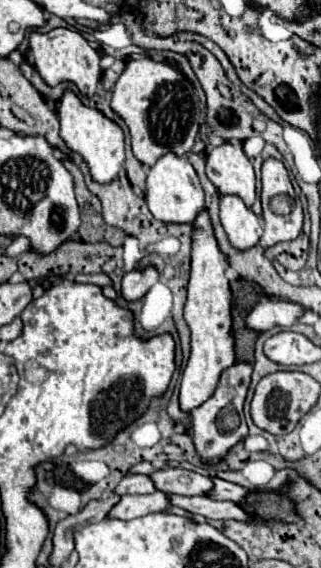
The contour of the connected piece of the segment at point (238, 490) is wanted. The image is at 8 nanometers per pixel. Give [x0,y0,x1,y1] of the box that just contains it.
[205,479,249,501]

